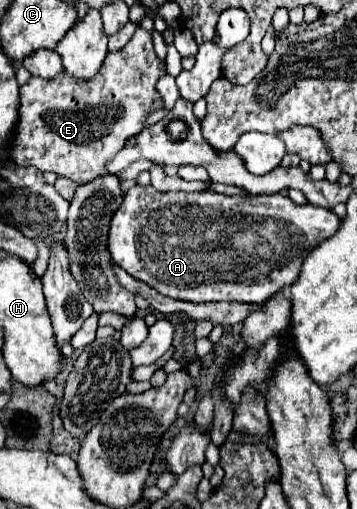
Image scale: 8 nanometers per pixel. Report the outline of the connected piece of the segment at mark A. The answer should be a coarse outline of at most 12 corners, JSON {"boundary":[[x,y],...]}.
{"boundary":[[134,185],[108,251],[160,295],[264,303],[340,229],[286,195]]}

